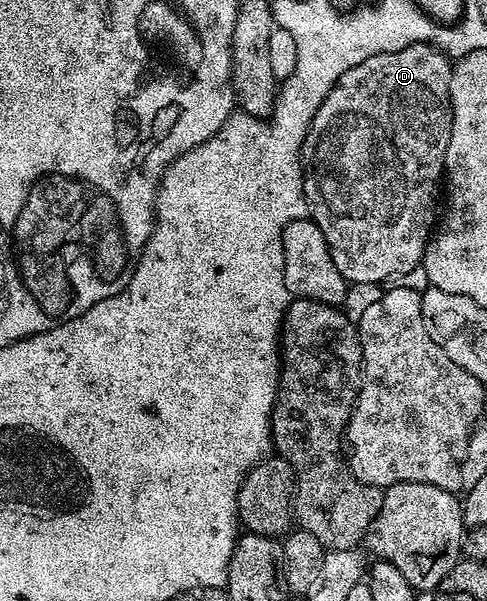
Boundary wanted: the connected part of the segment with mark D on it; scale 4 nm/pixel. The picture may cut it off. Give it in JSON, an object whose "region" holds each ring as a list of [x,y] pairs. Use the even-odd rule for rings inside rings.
{"region":[[[413,44],[409,48],[401,48],[397,52],[385,52],[377,56],[369,56],[369,60],[361,60],[361,64],[357,64],[353,68],[349,68],[349,72],[345,72],[345,76],[341,76],[341,80],[335,82],[334,88],[329,92],[329,96],[325,96],[325,100],[321,104],[321,108],[317,108],[317,112],[313,116],[313,120],[307,126],[307,135],[303,141],[303,147],[299,149],[299,156],[303,163],[303,195],[307,201],[307,212],[312,222],[317,224],[317,228],[321,228],[321,232],[327,241],[327,247],[333,258],[333,264],[337,264],[337,272],[342,278],[346,278],[348,283],[355,282],[383,282],[386,278],[391,280],[398,279],[399,275],[409,272],[414,266],[420,265],[423,261],[423,254],[427,250],[427,243],[433,237],[433,227],[437,222],[437,210],[435,214],[435,197],[441,194],[441,179],[444,177],[443,157],[447,151],[449,144],[449,132],[451,131],[451,97],[449,96],[449,80],[451,79],[452,63],[449,61],[446,53],[437,49],[436,46],[426,46],[425,44]]]}

